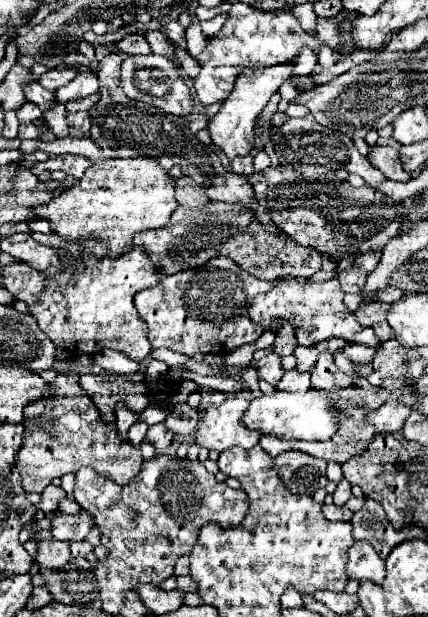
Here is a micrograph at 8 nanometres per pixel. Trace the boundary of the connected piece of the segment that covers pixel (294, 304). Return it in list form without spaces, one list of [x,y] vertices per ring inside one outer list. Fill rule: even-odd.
[[[286,277],[286,281],[282,281],[272,291],[262,293],[252,299],[252,305],[248,309],[248,317],[254,323],[260,323],[264,329],[272,329],[272,331],[276,331],[284,319],[290,319],[296,329],[298,343],[306,345],[306,347],[310,347],[318,341],[330,339],[330,337],[342,337],[348,343],[360,343],[366,347],[380,349],[382,343],[378,341],[376,333],[370,327],[362,327],[356,321],[354,313],[346,309],[342,299],[344,299],[344,291],[342,291],[338,279],[308,285],[308,283],[298,283],[294,277]]]

